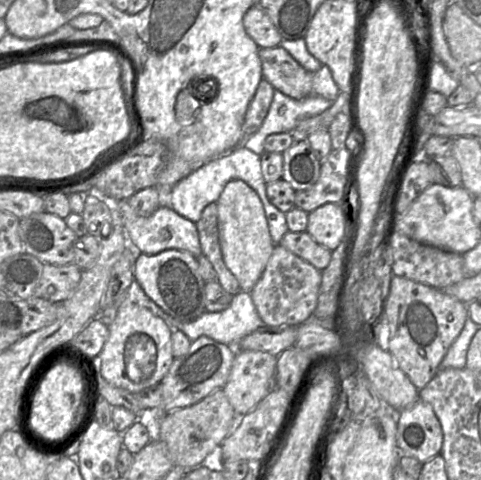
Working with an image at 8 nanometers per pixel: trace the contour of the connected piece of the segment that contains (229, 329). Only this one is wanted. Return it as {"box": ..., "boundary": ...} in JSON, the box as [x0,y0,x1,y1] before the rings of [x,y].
{"box":[127,281,264,347],"boundary":[[[137,281],[131,283],[127,289],[128,299],[132,302],[149,309],[154,315],[163,319],[167,326],[173,331],[183,332],[192,342],[201,336],[207,336],[216,342],[228,345],[230,347],[237,347],[238,342],[246,335],[252,333],[264,323],[260,318],[255,305],[253,303],[250,292],[240,291],[233,296],[229,307],[220,312],[207,312],[205,311],[201,316],[191,322],[181,322],[163,311],[153,300],[151,300],[144,290],[141,288]]]}

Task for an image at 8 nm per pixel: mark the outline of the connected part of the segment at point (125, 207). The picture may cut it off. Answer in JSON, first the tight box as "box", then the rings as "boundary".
{"box":[111,200,202,257],"boundary":[[[127,200],[111,202],[127,236],[131,238],[142,253],[156,255],[165,250],[175,249],[189,252],[195,257],[202,254],[196,223],[179,215],[169,205],[161,205],[152,215],[141,217],[129,206]]]}

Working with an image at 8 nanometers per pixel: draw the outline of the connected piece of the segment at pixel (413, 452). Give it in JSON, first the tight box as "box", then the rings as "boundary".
{"box":[397,399,442,464],"boundary":[[[419,399],[401,411],[397,426],[397,446],[402,454],[424,464],[440,454],[442,445],[442,427],[431,404]]]}

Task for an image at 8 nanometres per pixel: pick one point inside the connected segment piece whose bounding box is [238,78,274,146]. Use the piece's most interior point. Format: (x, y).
(258, 107)

